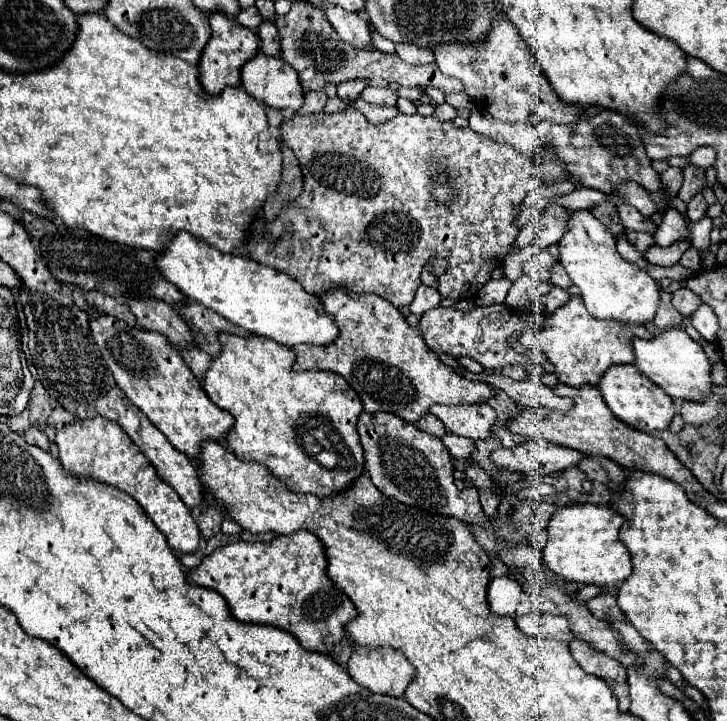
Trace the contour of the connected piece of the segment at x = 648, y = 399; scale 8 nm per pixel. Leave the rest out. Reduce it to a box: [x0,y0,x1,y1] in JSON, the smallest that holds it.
[597,365,675,433]

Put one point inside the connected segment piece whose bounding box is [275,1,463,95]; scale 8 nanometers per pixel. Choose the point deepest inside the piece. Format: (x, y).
(308, 44)

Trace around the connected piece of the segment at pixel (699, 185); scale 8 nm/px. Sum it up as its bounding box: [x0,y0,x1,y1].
[677,165,705,203]

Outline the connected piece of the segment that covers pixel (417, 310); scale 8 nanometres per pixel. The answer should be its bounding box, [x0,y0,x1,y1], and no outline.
[409,285,441,315]

